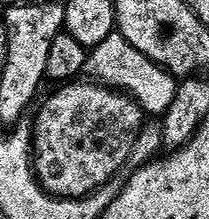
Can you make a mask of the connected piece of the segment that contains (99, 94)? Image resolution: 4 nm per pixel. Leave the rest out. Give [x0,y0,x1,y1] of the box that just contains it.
[33,82,145,200]

